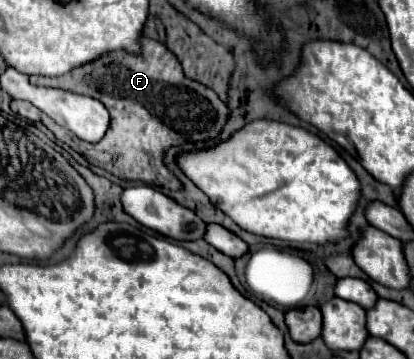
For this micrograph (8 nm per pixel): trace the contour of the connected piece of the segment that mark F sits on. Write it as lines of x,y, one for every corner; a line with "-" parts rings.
145,37
141,43
143,43
141,57
129,57
129,53
111,53
109,57
101,57
97,65
89,65
89,69
77,69
77,73
69,73
69,77
55,77
55,79
31,77
31,81
35,85
61,87
71,93
95,97
109,109
111,125
107,129
107,135
99,143
85,143
85,141
79,141
77,137
69,137
67,145
75,149
77,153
81,153
89,163
127,181
143,181
157,187
171,189
171,191
181,191
183,189
181,181
171,173
171,169
163,161
165,151
171,147
185,145
185,139
187,143
195,143
195,145
205,145
219,139
225,123
229,121
229,107
219,99
219,95
213,89
193,79
187,79
181,69
181,63
165,45

